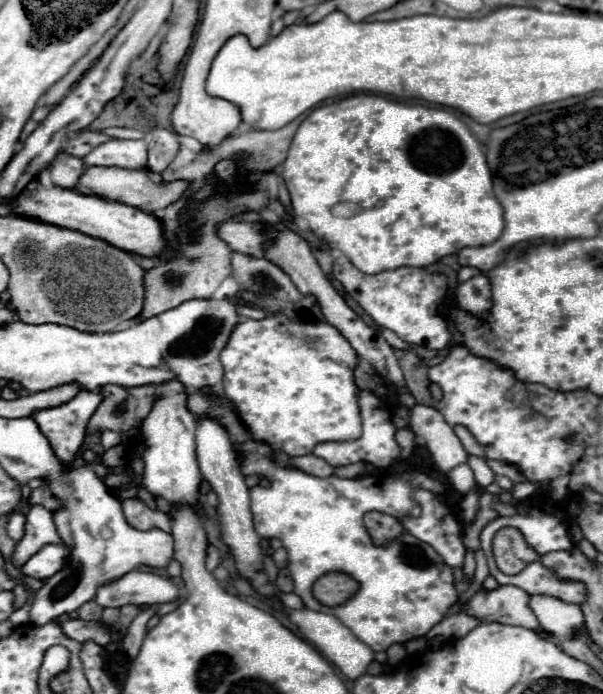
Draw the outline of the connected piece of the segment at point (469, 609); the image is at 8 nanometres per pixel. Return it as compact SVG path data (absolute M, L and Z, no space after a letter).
M498 586L490 592L480 588L480 592L476 592L464 604L464 612L478 618L480 622L498 622L530 628L544 638L546 632L540 630L538 618L534 618L528 602L530 594L526 594L526 590L518 586Z

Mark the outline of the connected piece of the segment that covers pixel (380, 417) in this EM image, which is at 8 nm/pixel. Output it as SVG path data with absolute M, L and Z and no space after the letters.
M360 388L358 402L360 402L360 414L362 414L362 436L356 440L316 444L312 454L324 458L330 466L346 466L346 464L356 464L356 462L368 462L380 470L386 470L400 458L400 452L402 452L402 448L398 446L398 442L394 438L396 426L392 424L392 408L368 388Z

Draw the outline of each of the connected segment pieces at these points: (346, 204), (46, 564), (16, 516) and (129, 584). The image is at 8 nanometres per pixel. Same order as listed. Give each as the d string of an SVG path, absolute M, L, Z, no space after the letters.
M356 94L320 106L300 124L282 178L290 192L292 214L306 220L318 240L330 250L342 250L366 274L400 266L424 268L462 248L488 246L504 226L482 144L460 118L442 108L410 106L376 94Z
M48 544L22 566L22 572L32 578L46 580L46 578L54 576L58 570L64 570L68 564L68 558L70 558L70 554L66 552L64 546Z
M12 512L10 520L8 520L8 532L22 532L24 534L24 524L26 524L26 516L20 512Z
M130 570L122 578L102 584L94 600L102 608L122 608L126 604L150 606L150 604L172 602L178 596L180 590L176 584L172 584L172 580L152 572Z

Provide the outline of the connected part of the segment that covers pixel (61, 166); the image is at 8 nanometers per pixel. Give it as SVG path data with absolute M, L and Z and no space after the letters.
M60 154L52 164L50 164L50 172L52 172L52 180L56 186L66 188L66 190L76 190L80 176L84 174L86 166L80 158L68 156L68 154Z

